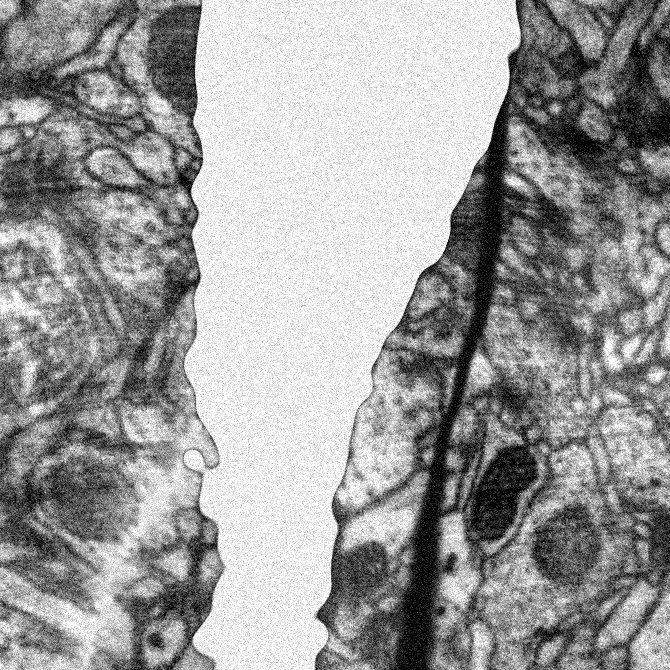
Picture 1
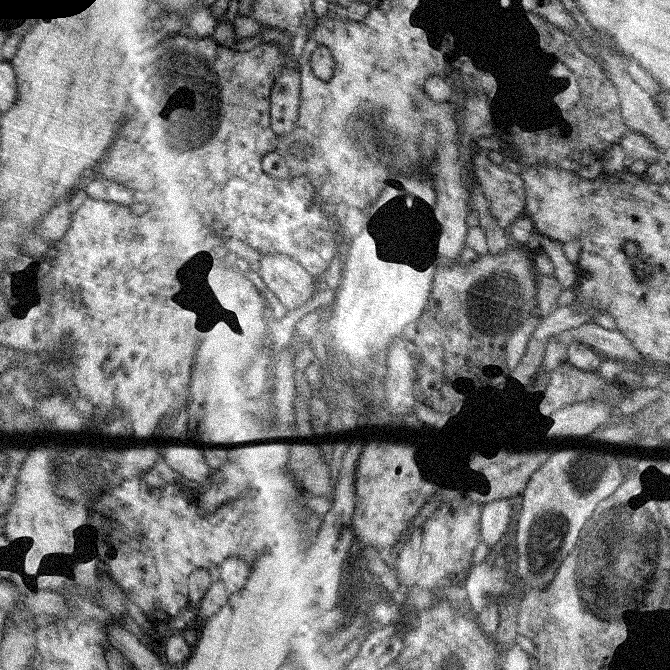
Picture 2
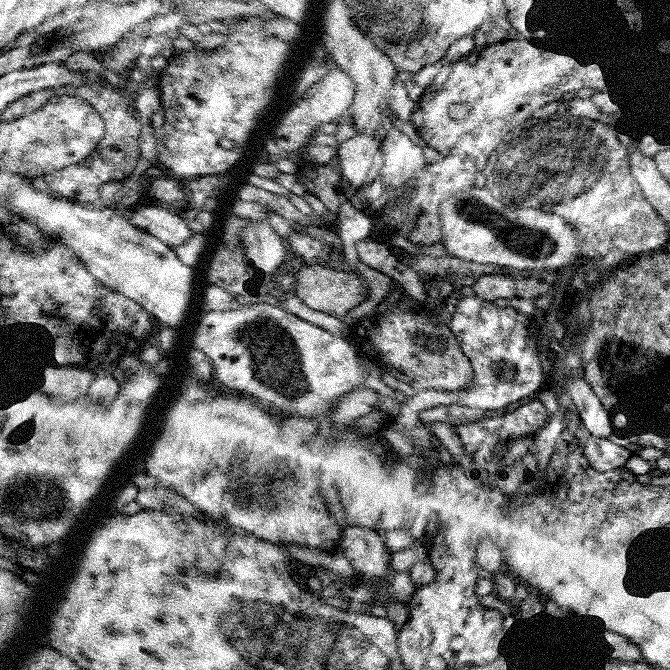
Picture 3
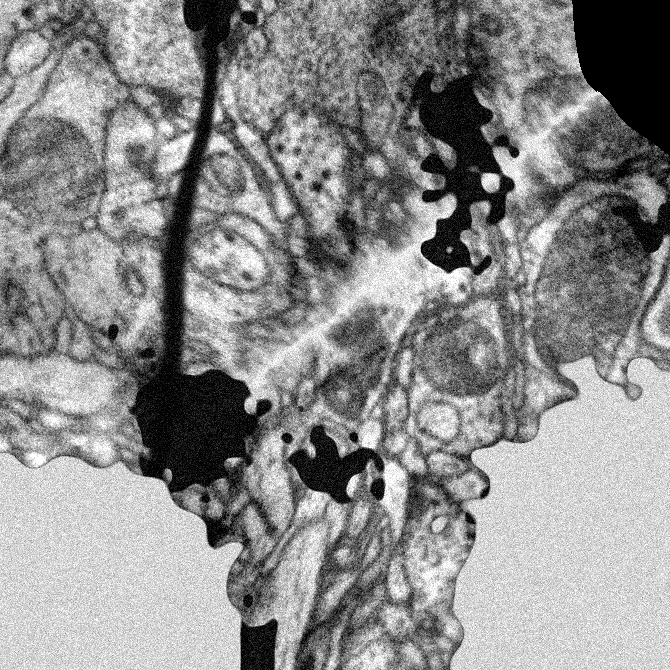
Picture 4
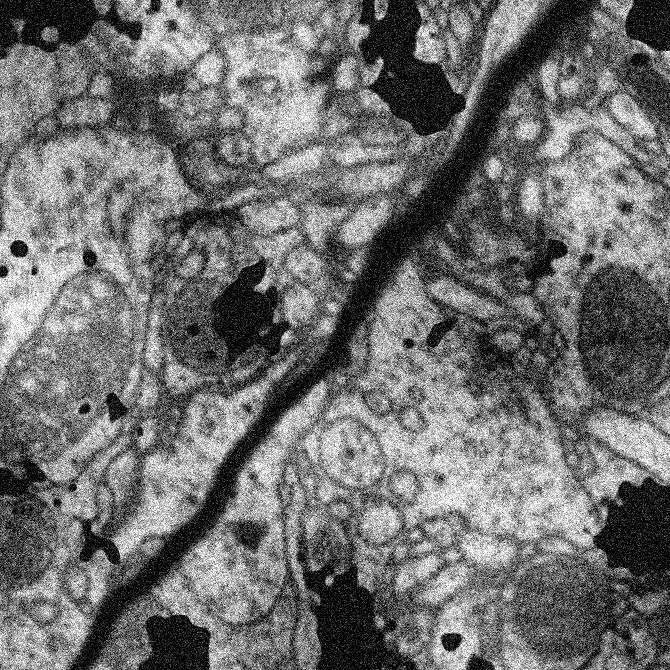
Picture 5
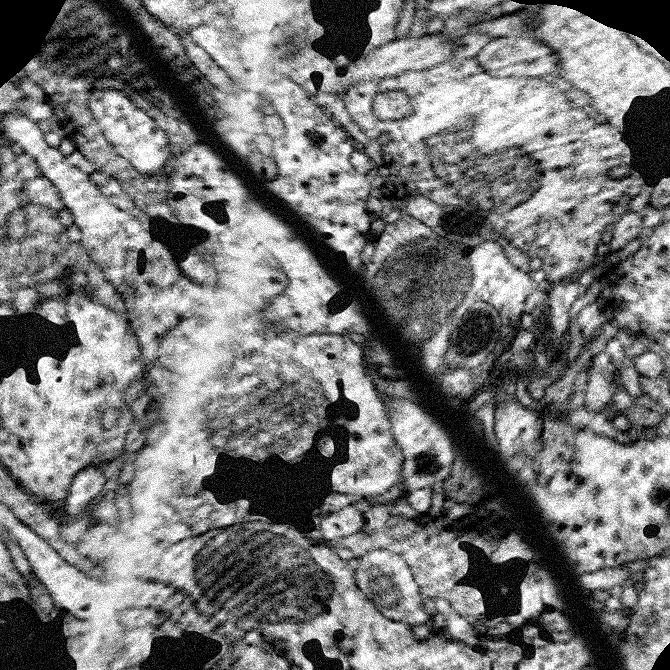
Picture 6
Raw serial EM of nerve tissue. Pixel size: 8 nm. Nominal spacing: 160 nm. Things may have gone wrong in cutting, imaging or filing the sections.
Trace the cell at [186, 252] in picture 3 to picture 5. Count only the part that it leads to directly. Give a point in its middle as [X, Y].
[491, 456]

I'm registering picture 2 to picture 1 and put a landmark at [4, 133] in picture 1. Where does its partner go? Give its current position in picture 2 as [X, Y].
[36, 221]

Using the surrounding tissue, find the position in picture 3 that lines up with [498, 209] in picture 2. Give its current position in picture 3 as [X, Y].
[186, 200]

